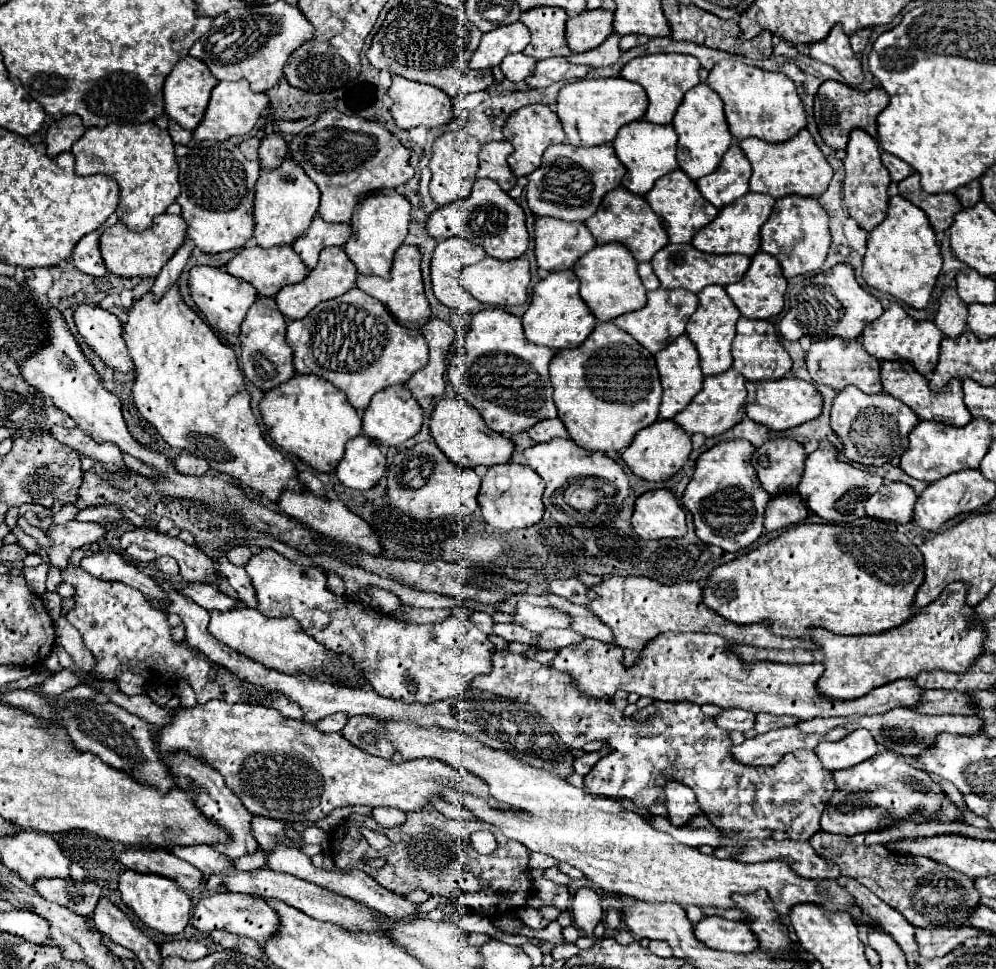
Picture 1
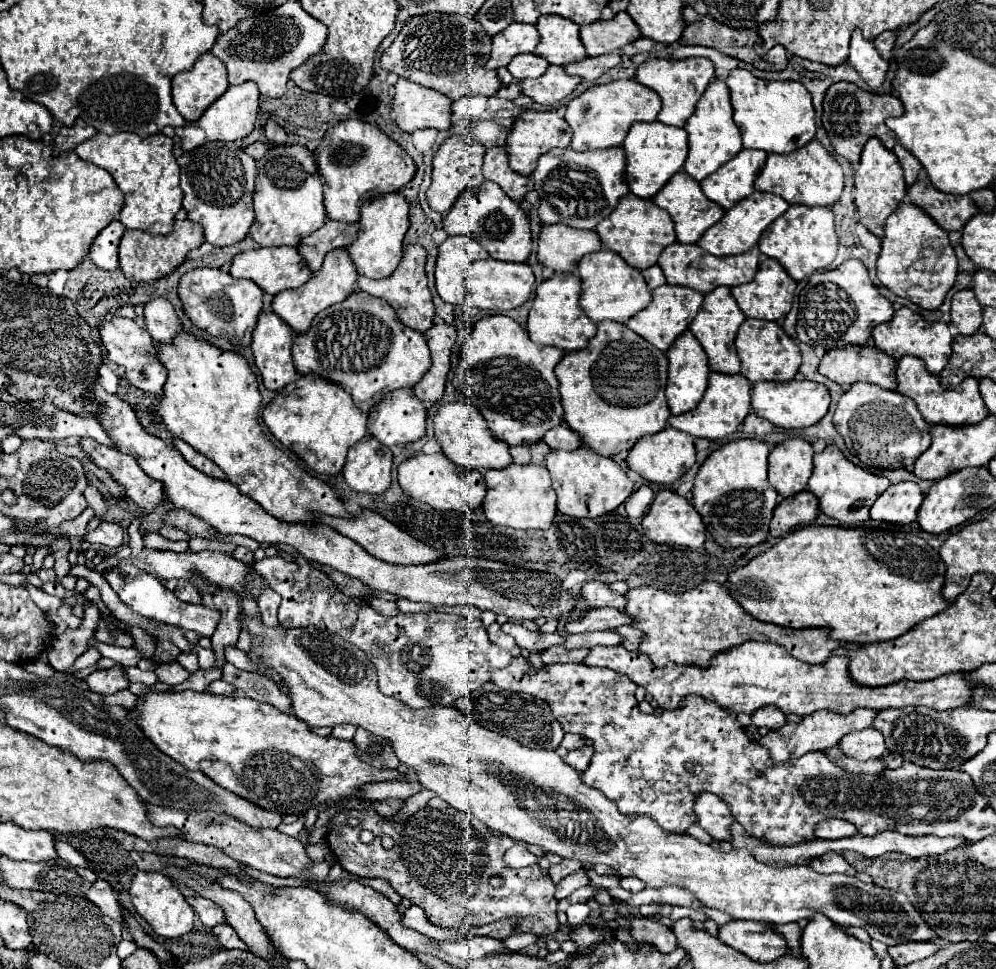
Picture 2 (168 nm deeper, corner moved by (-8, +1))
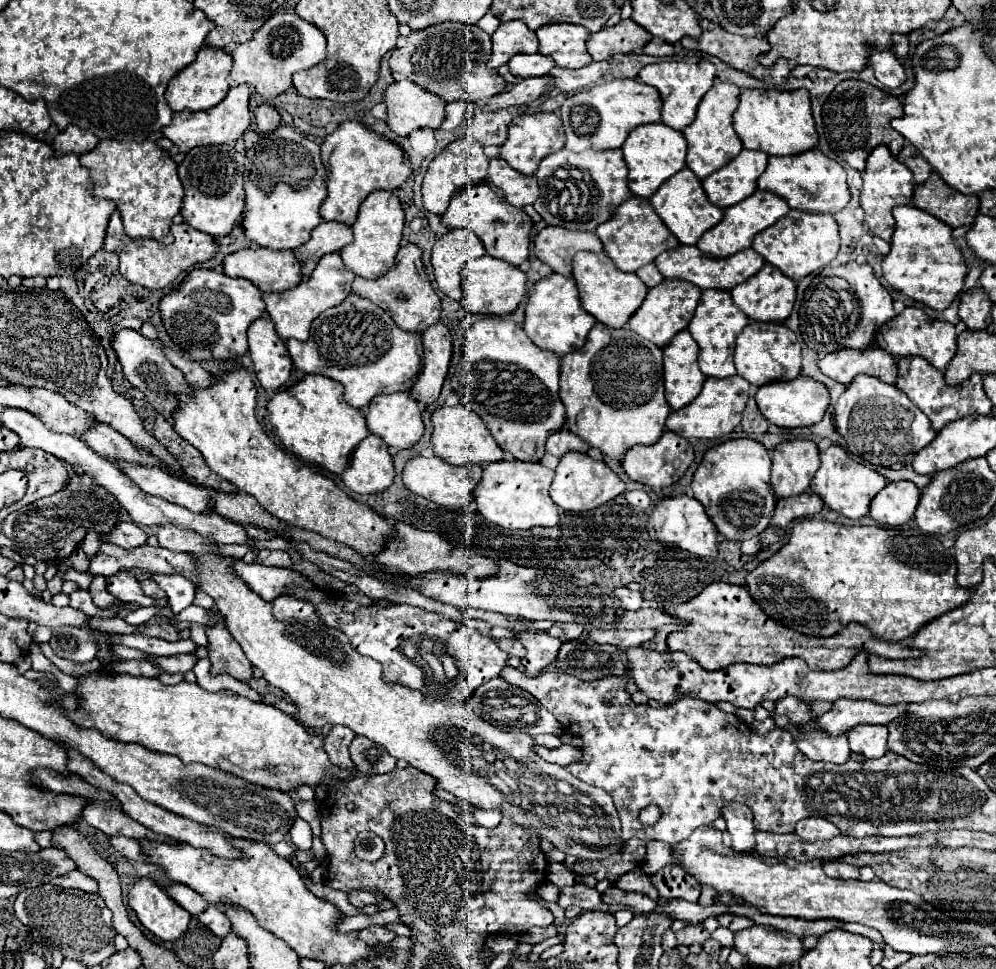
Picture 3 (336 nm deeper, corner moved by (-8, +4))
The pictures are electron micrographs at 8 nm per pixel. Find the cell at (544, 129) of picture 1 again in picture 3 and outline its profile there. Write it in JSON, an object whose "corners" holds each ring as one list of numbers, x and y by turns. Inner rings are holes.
{"corners":[[553,112,521,114,521,116,513,118,513,122,509,124,509,138,501,146,499,156,505,158,505,162,509,166,513,166,515,170,519,170,521,174,535,174,539,162,545,156,561,150,563,146,565,146,565,130,563,130,563,122,557,114,553,114]]}

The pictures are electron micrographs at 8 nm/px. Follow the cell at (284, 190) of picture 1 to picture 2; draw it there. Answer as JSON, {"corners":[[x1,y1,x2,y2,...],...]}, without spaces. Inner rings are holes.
{"corners":[[303,145,269,147,257,161,253,209,255,221,249,235,259,247,297,247,303,237,317,231,327,215,323,209,323,183,319,179,313,151]]}

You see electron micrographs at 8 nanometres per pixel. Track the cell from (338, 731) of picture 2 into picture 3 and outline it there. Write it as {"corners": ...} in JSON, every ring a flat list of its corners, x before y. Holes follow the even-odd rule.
{"corners":[[333,726,331,732,325,738,325,750,329,754,329,760,341,768,355,768,355,764,349,758,349,744,355,738,355,732,345,726]]}

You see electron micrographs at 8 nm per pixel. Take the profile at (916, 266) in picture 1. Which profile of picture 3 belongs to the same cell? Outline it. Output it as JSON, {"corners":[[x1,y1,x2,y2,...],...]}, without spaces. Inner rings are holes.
{"corners":[[911,204,893,208,893,218,895,232,891,238,891,252,883,258,883,278,901,294,933,310,945,310,963,288,967,276,963,254,953,246,951,228]]}

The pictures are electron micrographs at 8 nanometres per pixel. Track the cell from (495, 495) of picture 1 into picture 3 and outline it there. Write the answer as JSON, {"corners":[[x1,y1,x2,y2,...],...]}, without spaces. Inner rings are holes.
{"corners":[[501,460,483,468,483,478,475,486,473,496,479,512,485,520,511,530,527,530,533,526,555,526,559,520,557,504,549,498,549,484,553,481,553,470,541,462,519,462]]}

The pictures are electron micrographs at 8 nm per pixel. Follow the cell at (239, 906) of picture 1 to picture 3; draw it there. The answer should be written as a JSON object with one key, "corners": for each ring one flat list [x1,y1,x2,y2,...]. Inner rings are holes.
{"corners":[[173,884,173,886,169,886,169,888,167,888,167,894,169,894,177,904,181,904,187,912,191,912,193,916,205,912,205,908,211,906,209,902,203,900,201,894,197,894,195,890,191,890,191,888,185,886,185,884]]}

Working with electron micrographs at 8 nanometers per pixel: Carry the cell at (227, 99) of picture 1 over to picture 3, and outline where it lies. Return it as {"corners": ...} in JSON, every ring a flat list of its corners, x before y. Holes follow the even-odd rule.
{"corners":[[233,86,227,96,213,108,201,110,201,112,175,112,173,122,163,128,163,134,179,146,179,152,189,152,195,146,207,146,207,144,233,144,237,138,249,130,251,124,251,112,249,112,249,98,253,90,249,86]]}

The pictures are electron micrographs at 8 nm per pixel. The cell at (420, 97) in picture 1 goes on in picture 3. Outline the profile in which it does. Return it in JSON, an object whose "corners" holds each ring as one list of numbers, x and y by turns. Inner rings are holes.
{"corners":[[403,80,385,92,387,124,397,136,409,136,419,128,439,128,445,120,445,100,425,88]]}

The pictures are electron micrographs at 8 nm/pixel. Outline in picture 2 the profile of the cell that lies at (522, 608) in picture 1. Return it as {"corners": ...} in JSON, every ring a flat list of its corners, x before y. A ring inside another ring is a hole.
{"corners":[[603,607,587,611,583,619,571,621,565,625,569,633,583,633,583,631,609,631,617,629,621,625,631,625,633,617,625,615,625,611,619,611,615,607]]}

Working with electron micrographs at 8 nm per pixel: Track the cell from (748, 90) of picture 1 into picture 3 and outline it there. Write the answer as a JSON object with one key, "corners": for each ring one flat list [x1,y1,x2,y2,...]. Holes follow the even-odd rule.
{"corners":[[743,88,739,94,739,106,733,112,733,126,743,142,743,148,763,150,775,156,801,154,817,146,817,130,815,120,811,116,811,100,805,88,791,92]]}

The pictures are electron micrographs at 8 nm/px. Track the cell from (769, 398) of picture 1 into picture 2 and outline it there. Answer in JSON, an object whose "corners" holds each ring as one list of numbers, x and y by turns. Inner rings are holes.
{"corners":[[761,381,757,385,753,385,751,389,751,405,753,411,757,415,761,415,763,419,771,421,775,427,783,427,783,429,803,429,803,427,811,427,813,423,821,421,829,409,831,397,829,397,829,389,821,383,813,383,813,381,785,381,785,383,777,383,777,381]]}

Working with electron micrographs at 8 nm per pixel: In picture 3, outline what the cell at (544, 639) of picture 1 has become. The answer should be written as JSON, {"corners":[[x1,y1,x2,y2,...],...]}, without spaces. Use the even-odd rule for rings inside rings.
{"corners":[[591,630,587,634,597,644,615,644,617,648,641,646,655,636,655,630]]}

